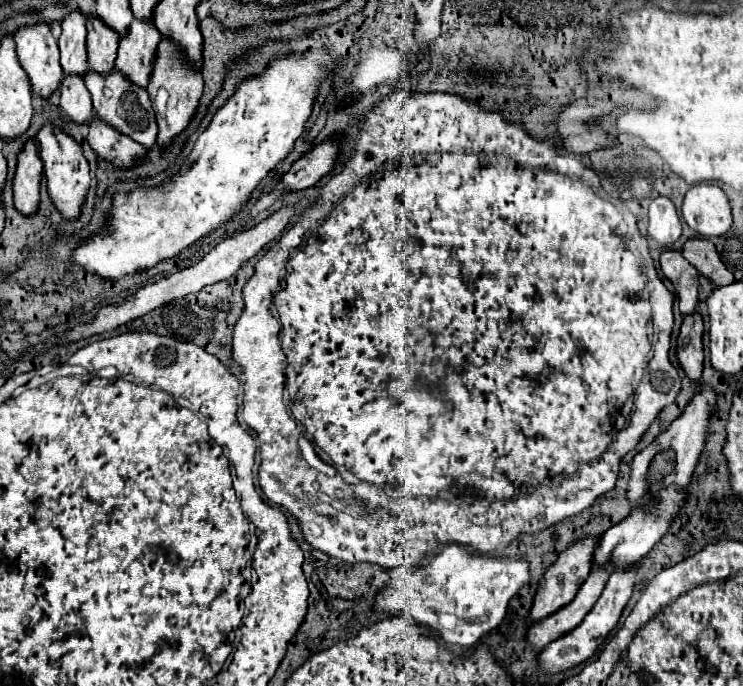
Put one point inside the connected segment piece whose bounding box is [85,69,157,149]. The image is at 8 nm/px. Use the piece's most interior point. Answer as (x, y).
(125, 107)

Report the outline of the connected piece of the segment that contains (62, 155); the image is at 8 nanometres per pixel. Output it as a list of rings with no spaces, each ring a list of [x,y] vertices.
[[[49,123],[39,131],[37,139],[39,139],[39,145],[41,145],[43,171],[45,171],[45,177],[47,177],[47,193],[51,197],[51,203],[61,213],[61,217],[79,219],[81,207],[87,199],[87,191],[89,191],[89,185],[91,185],[89,163],[83,157],[81,147],[69,135],[65,135],[61,129],[57,129]]]

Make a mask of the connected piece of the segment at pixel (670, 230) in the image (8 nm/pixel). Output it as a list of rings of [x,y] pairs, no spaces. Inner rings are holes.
[[[657,197],[651,201],[649,235],[661,245],[671,245],[681,237],[681,219],[671,199]]]

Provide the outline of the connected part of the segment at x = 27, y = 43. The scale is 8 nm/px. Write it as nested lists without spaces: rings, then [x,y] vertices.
[[[45,23],[21,27],[15,33],[15,51],[17,51],[17,59],[21,67],[25,69],[31,81],[31,91],[41,99],[49,99],[63,81],[63,69],[59,65],[59,47],[57,47],[55,37],[51,35],[51,27]]]

